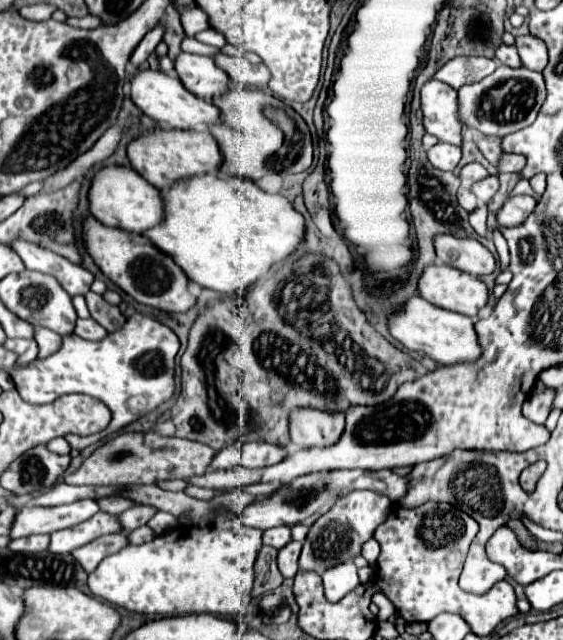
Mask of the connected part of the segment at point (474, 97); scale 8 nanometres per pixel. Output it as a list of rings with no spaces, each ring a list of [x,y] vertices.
[[[500,65],[492,75],[484,77],[478,83],[464,85],[458,91],[460,119],[466,125],[482,131],[484,135],[496,135],[496,137],[506,137],[514,131],[532,125],[544,99],[546,99],[546,87],[542,73],[524,67],[512,69],[506,65]]]

